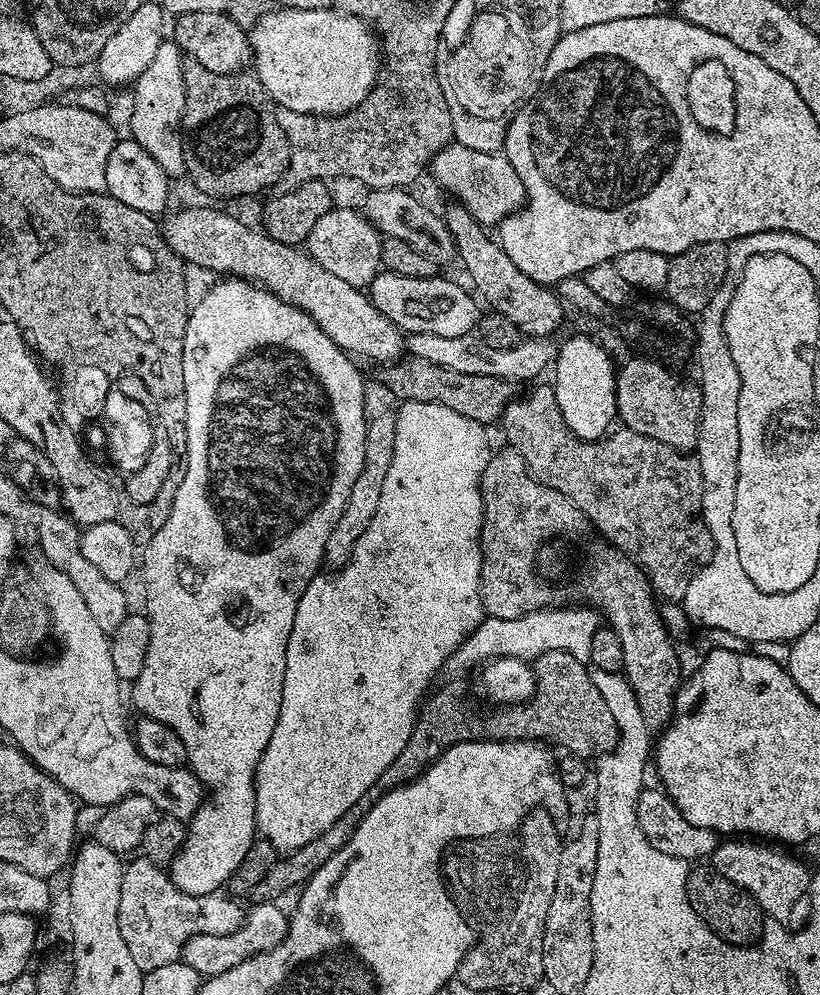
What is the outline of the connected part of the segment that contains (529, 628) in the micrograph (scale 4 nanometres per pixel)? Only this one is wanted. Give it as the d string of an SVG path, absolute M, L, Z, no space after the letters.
M549 606L539 612L527 612L526 615L518 618L494 618L485 615L476 629L470 632L466 639L460 641L457 648L452 649L452 653L444 663L443 675L445 677L447 675L460 676L467 668L474 667L475 669L481 662L495 660L497 656L513 656L519 660L532 662L537 656L546 654L550 650L569 652L574 658L587 661L590 654L590 642L597 628L602 624L601 617L597 609L591 606L560 607Z

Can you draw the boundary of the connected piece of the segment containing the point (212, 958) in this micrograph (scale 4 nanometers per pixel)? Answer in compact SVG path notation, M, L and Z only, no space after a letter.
M256 902L245 911L242 926L230 934L198 934L184 943L182 960L186 966L192 966L201 978L217 976L226 970L236 968L238 962L246 962L246 958L257 956L260 952L268 952L278 942L282 942L288 933L287 911L283 912L276 902Z

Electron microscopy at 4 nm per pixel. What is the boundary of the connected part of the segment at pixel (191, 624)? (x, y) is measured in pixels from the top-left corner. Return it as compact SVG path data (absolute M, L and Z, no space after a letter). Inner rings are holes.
M220 278L217 280L220 281L213 286L212 292L206 293L197 304L195 301L188 313L186 338L182 346L182 358L184 359L182 374L188 384L188 433L192 436L192 464L188 464L188 469L190 469L188 471L188 480L184 480L184 488L180 488L180 500L175 502L176 509L170 510L170 518L166 518L166 522L162 522L162 530L158 530L158 534L154 534L154 538L142 552L144 604L148 607L146 615L150 626L150 646L146 650L146 662L131 688L132 704L137 708L137 713L140 716L149 716L166 726L170 726L170 730L174 730L174 734L178 734L178 738L182 738L188 755L187 767L191 768L192 773L200 779L201 784L205 784L207 780L212 780L212 784L224 784L224 788L215 788L210 793L214 799L220 800L220 808L228 808L228 800L232 800L232 804L236 804L236 808L240 808L240 812L244 812L244 808L248 808L248 804L256 804L256 800L248 800L248 772L256 772L258 762L266 750L266 742L270 742L270 734L274 734L274 726L278 726L278 714L282 710L282 682L286 678L286 642L290 638L290 626L294 626L294 610L298 610L298 602L302 598L306 586L310 586L310 582L321 571L324 564L324 555L326 554L326 542L330 538L330 530L334 530L334 522L338 522L338 518L342 518L342 510L346 510L346 498L350 498L350 489L353 488L354 481L358 479L358 474L362 474L362 462L366 458L368 416L366 411L364 412L364 376L360 373L359 366L356 365L359 363L349 353L343 352L315 324L310 318L310 314L306 314L301 308L286 303L285 300L278 298L273 292L269 292L267 288L262 288L260 285L252 283L251 280L239 278ZM208 748L212 748L212 760L208 760L208 756L204 756L204 752L208 752Z

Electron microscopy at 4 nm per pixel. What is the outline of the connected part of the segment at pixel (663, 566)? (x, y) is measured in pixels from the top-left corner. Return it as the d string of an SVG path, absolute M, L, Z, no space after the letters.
M537 383L535 385L537 388L529 396L524 396L521 400L519 398L513 398L504 407L502 425L504 424L504 436L508 439L506 440L507 443L525 460L529 471L532 472L537 480L540 480L546 487L552 487L559 494L564 494L566 498L572 496L573 500L576 500L577 504L580 504L580 511L587 520L587 523L592 528L593 526L596 527L608 539L605 541L611 547L625 552L627 556L632 557L640 565L640 569L647 574L648 581L651 582L652 589L657 597L663 598L665 596L663 599L668 602L683 601L684 595L686 594L686 586L690 586L694 574L702 565L712 561L712 551L716 549L710 530L700 516L704 483L702 482L702 470L700 469L699 462L696 461L695 455L689 454L688 452L677 452L676 449L667 448L662 442L658 442L654 438L646 438L642 434L638 434L634 430L625 427L621 427L619 429L620 432L613 431L611 434L605 435L599 440L579 440L566 426L566 422L562 418L562 410L558 410L555 387L551 383L539 384Z

